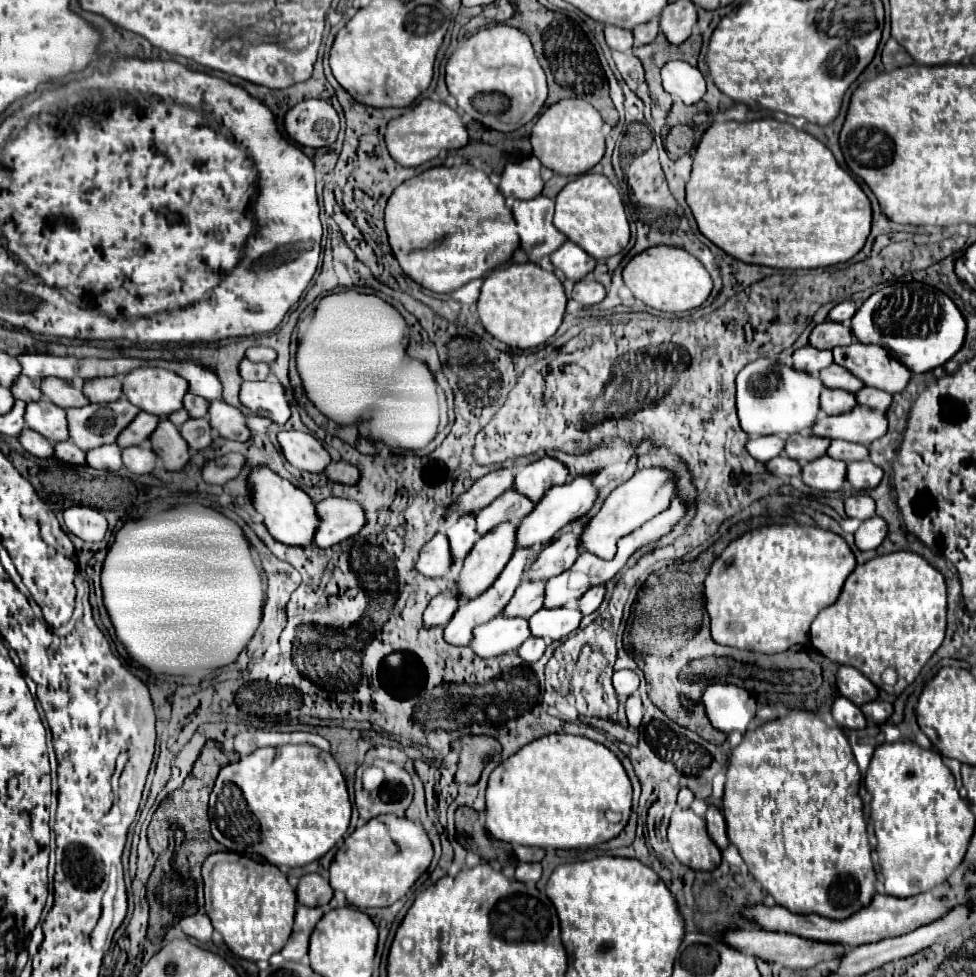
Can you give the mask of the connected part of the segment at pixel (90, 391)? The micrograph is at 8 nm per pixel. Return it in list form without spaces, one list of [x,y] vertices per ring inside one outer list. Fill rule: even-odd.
[[[116,378],[86,380],[82,392],[90,402],[112,402],[122,398],[122,382]]]

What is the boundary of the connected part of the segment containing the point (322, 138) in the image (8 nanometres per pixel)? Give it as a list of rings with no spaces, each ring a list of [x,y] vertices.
[[[304,100],[286,112],[284,128],[298,144],[322,148],[334,144],[340,130],[340,120],[328,102]]]

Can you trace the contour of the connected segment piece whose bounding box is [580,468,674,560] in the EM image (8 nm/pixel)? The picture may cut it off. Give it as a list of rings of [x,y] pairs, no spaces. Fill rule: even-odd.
[[[646,468],[638,470],[630,480],[620,484],[612,494],[604,500],[600,512],[588,520],[588,524],[582,528],[580,534],[580,552],[596,554],[602,560],[614,558],[616,554],[616,542],[640,528],[644,522],[654,518],[656,514],[664,512],[670,506],[674,494],[674,476],[670,470],[664,468]]]

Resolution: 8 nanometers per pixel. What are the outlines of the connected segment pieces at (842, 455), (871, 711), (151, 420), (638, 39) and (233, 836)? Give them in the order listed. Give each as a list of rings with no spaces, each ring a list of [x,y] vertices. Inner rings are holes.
[[[834,440],[832,446],[828,448],[828,454],[832,458],[844,460],[844,462],[854,462],[854,460],[866,460],[870,456],[868,448],[862,444],[854,444],[854,442],[846,442],[846,440]]]
[[[874,700],[862,706],[862,712],[866,714],[866,718],[874,724],[884,724],[890,716],[892,716],[892,704],[884,702],[884,700]]]
[[[140,412],[134,418],[134,422],[130,422],[130,426],[126,426],[126,430],[122,430],[122,434],[118,434],[118,446],[126,448],[126,446],[136,446],[136,444],[148,442],[148,438],[156,426],[158,426],[158,416]]]
[[[654,18],[654,20],[646,22],[646,24],[636,26],[632,32],[634,32],[634,44],[636,44],[636,46],[654,42],[654,38],[656,38],[658,32],[660,32],[660,30],[658,30],[658,18]]]
[[[286,744],[260,748],[220,770],[210,794],[210,832],[226,850],[260,856],[278,868],[298,868],[322,858],[346,834],[350,824],[350,798],[346,780],[330,752],[312,744]]]

